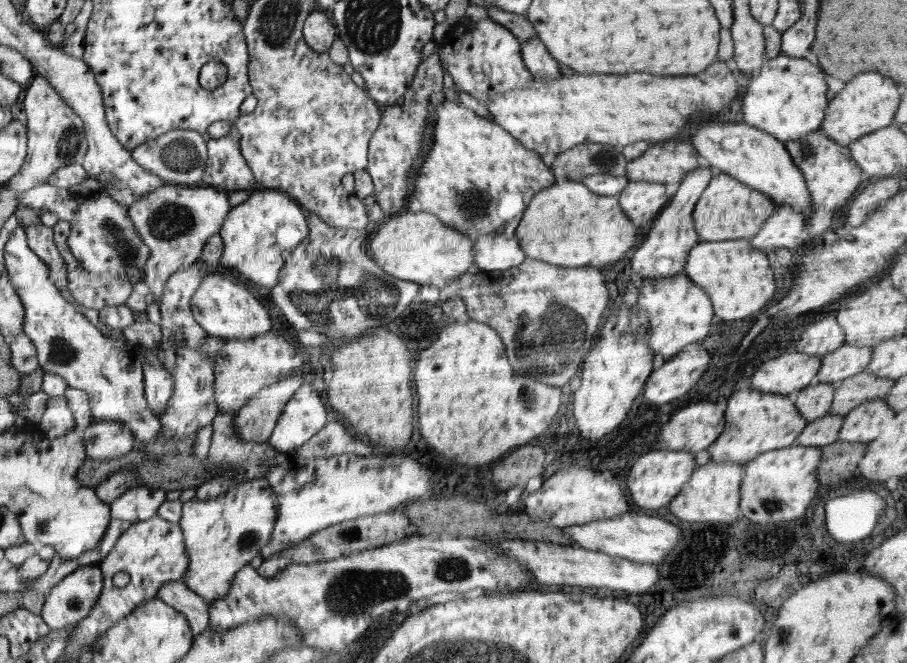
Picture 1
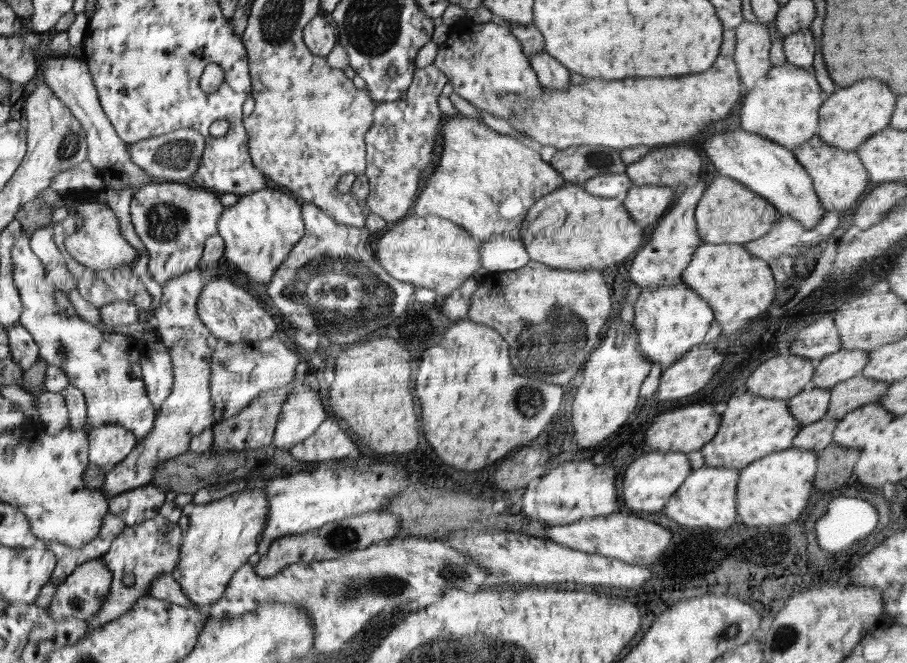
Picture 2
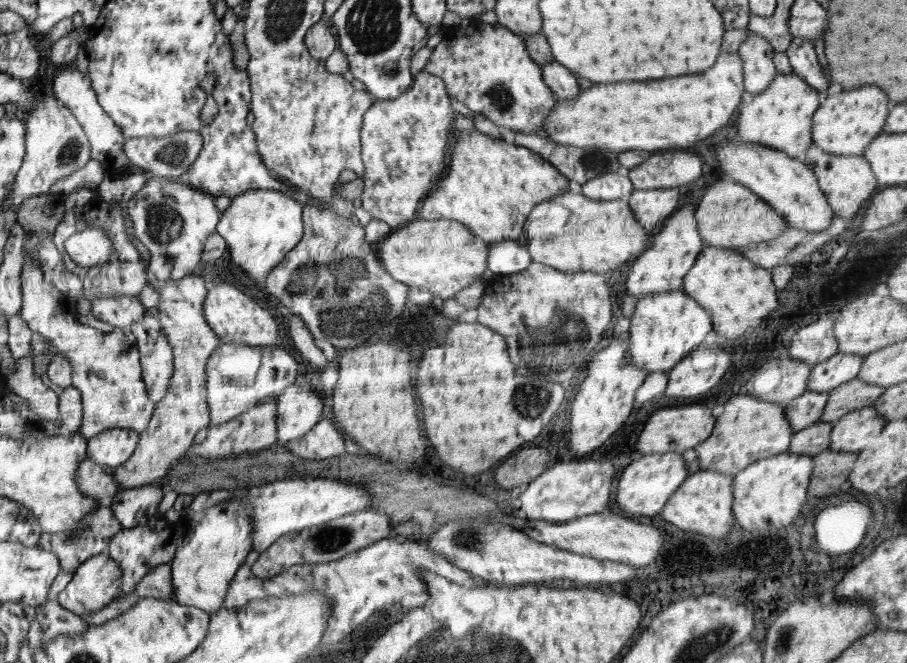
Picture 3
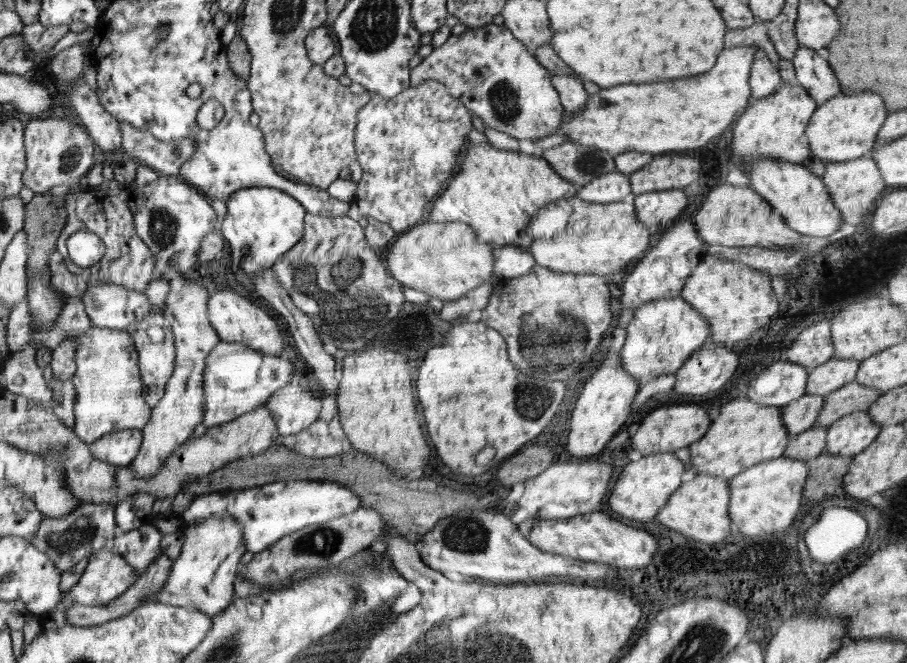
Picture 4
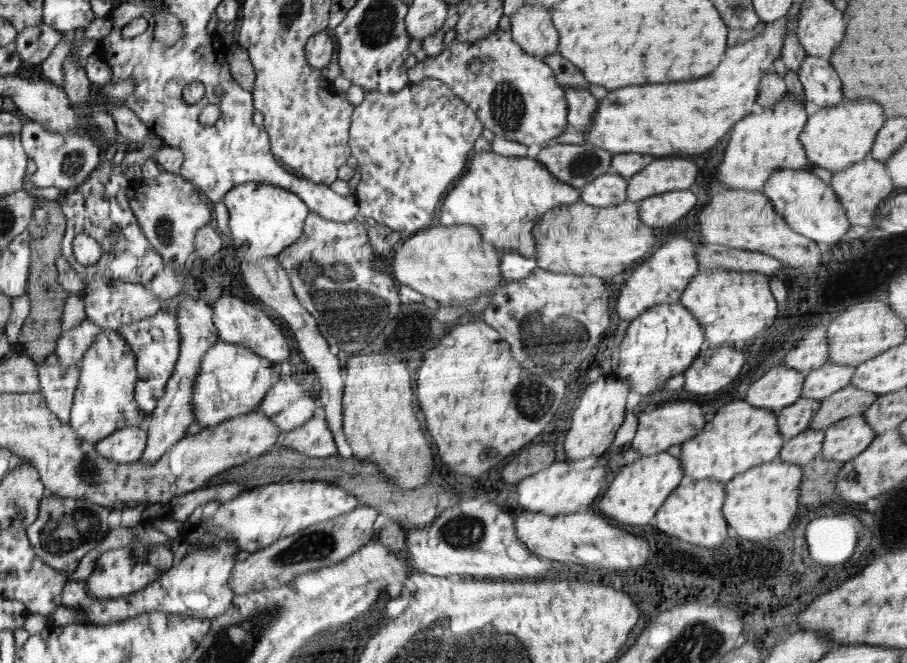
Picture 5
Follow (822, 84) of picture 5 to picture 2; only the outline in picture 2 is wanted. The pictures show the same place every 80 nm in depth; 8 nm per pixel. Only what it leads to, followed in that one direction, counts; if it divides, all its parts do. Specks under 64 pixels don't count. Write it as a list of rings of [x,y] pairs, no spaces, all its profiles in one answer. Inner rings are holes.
[[[800,30],[800,32],[786,35],[783,53],[790,64],[795,64],[814,73],[812,67],[814,52],[816,52],[816,42],[811,30]]]

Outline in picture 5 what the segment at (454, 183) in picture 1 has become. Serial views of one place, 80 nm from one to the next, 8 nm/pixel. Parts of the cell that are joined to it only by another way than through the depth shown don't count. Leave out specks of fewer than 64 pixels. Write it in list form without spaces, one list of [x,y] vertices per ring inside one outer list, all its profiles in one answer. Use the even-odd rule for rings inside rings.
[[[493,150],[474,152],[465,173],[441,202],[436,223],[473,226],[501,253],[518,252],[530,257],[536,252],[532,230],[537,220],[558,205],[572,206],[579,196],[579,189],[560,181],[536,159],[505,157]]]

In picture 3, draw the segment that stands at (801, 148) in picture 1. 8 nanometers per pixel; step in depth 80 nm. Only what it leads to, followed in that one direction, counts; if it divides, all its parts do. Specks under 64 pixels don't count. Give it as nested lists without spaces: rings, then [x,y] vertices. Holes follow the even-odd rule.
[[[812,144],[806,149],[802,161],[806,165],[812,164],[813,168],[811,170],[816,175],[820,190],[828,201],[828,206],[838,217],[842,217],[849,222],[867,205],[869,198],[878,190],[878,181],[870,163],[863,155],[836,156],[820,149],[818,145]]]

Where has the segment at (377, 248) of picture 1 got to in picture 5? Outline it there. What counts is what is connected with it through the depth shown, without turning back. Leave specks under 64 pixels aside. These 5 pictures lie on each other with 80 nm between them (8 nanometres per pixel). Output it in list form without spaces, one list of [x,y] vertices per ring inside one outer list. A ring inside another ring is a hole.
[[[438,223],[419,230],[394,246],[394,252],[387,259],[392,277],[398,284],[406,284],[422,296],[434,298],[442,305],[468,306],[474,298],[485,292],[496,290],[505,280],[499,267],[501,251],[486,242],[477,228],[470,225],[444,226]]]

